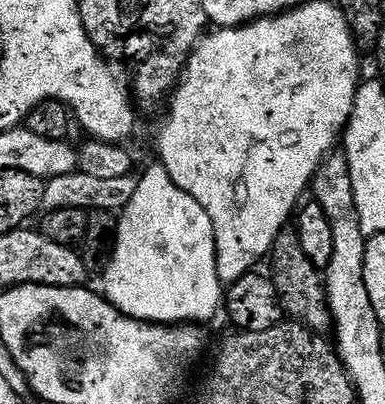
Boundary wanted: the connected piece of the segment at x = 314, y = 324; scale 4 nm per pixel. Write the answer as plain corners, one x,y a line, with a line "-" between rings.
285,226
280,231
278,238
272,243
271,260
270,275
285,313
295,323
303,324
314,333
327,333
332,328
332,311
328,305
328,292
324,289
324,277
321,269
316,268
310,258
306,258
295,227

